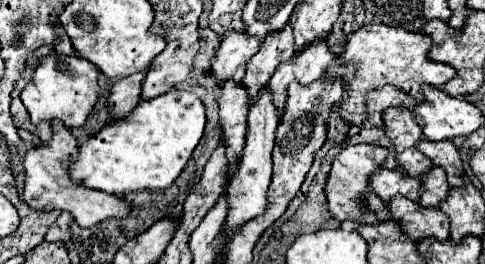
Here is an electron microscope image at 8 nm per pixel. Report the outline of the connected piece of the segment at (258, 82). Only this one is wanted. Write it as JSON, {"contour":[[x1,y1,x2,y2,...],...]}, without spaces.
{"contour":[[289,24,283,30,277,30,277,34,269,34,269,38,265,38,259,52,249,60,247,74,243,78,251,100,255,100,259,90,269,82,273,70,277,70,277,66,293,54,293,32,289,30]]}

